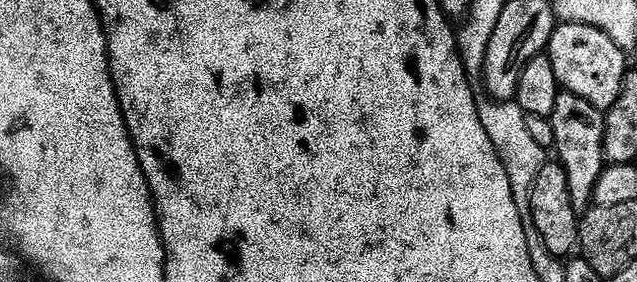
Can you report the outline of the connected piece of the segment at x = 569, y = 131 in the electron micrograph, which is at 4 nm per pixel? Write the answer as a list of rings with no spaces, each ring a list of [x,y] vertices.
[[[559,91],[556,98],[556,110],[548,117],[550,136],[554,139],[554,148],[558,151],[557,163],[566,171],[566,185],[570,191],[570,205],[581,214],[591,207],[596,190],[596,182],[602,169],[607,167],[606,155],[602,149],[606,117],[603,109],[584,102],[576,94]]]

